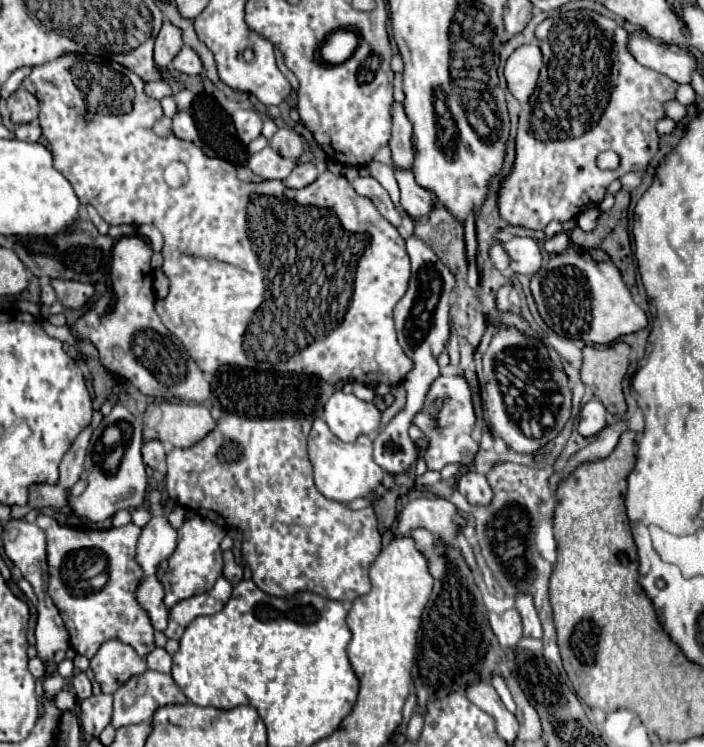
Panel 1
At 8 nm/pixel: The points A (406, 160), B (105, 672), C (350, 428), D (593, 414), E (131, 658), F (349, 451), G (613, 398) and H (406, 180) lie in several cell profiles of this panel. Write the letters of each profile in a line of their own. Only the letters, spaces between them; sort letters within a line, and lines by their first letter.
A
B E
C
D
F
G
H

